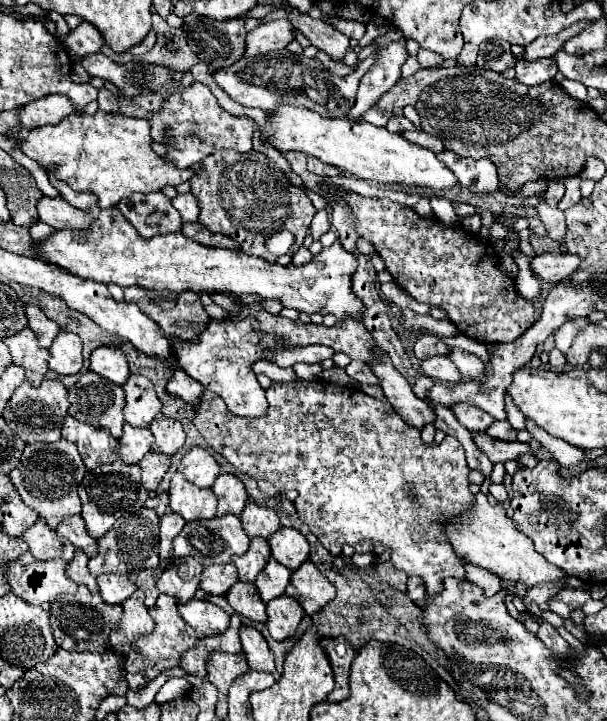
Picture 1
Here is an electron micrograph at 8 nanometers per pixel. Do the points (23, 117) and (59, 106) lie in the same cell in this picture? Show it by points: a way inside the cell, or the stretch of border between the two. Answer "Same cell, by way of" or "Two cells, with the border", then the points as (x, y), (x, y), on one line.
Same cell, by way of (45, 117)

